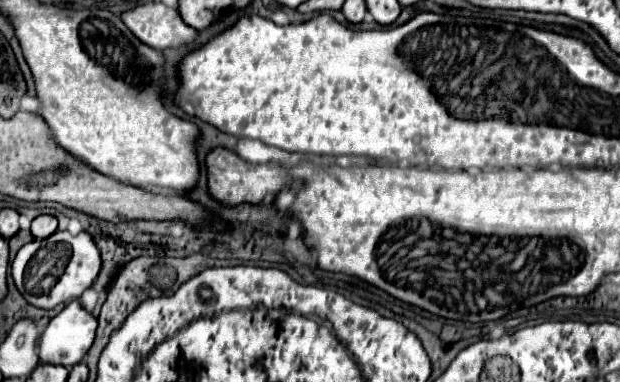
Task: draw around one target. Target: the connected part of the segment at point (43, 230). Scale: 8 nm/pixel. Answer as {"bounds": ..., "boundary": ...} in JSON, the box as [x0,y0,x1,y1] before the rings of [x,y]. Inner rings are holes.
{"bounds":[31,214,57,240],"boundary":[[[41,214],[41,216],[37,216],[37,218],[31,222],[31,234],[33,234],[35,240],[47,238],[47,236],[51,236],[55,230],[57,230],[57,218],[55,218],[55,216]]]}

